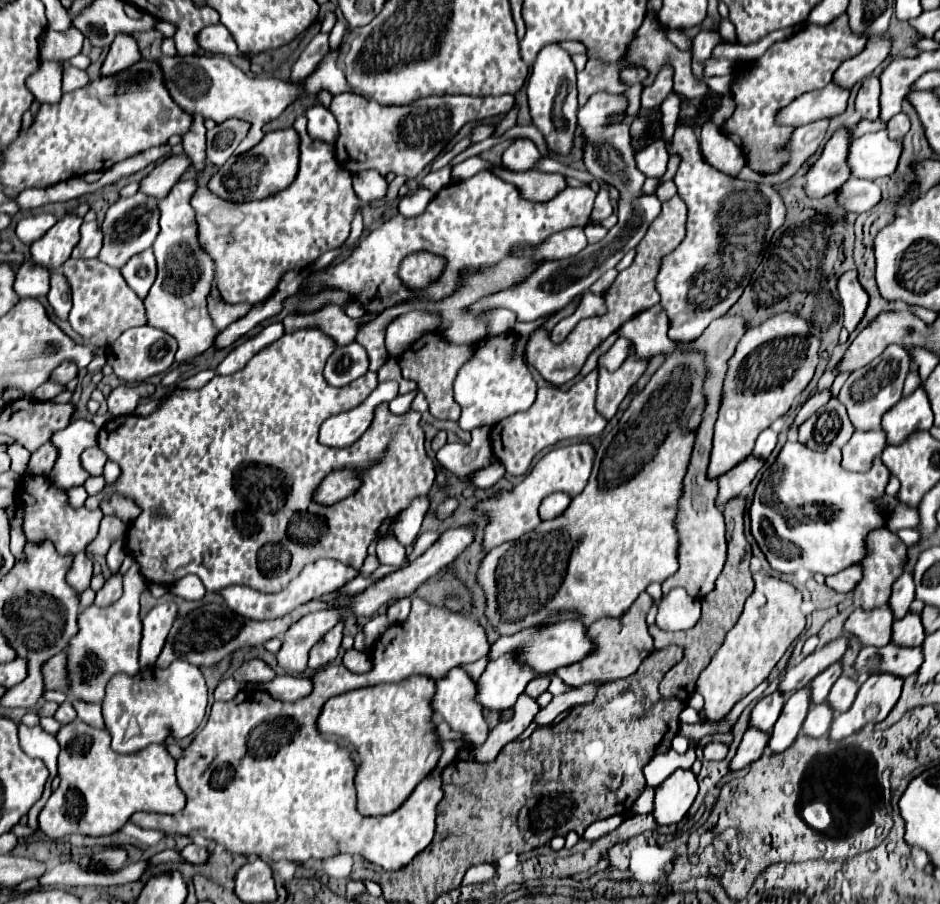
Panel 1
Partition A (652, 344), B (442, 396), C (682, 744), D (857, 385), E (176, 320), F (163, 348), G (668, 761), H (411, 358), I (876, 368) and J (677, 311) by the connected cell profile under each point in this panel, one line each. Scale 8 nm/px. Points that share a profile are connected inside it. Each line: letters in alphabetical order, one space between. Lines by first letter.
A
B H
C
D I
E
F
G
J

